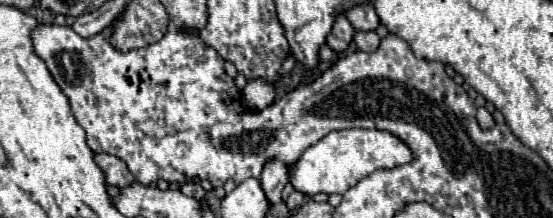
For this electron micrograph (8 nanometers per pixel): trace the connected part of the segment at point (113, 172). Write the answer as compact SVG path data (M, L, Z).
M98 153L96 155L96 163L98 167L106 173L106 181L108 185L118 185L118 187L126 187L132 185L136 179L130 173L130 169L126 167L126 163L114 155L106 155L106 153Z

